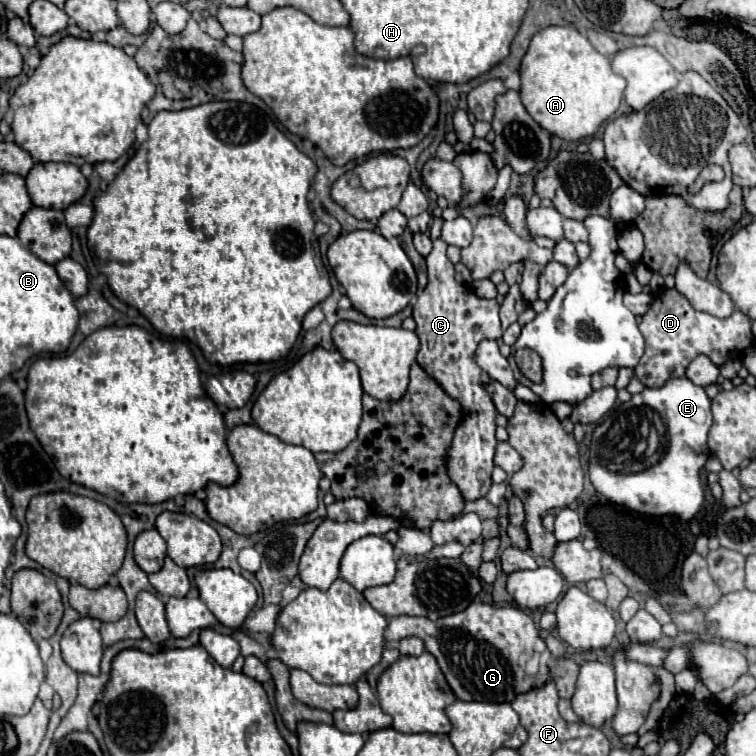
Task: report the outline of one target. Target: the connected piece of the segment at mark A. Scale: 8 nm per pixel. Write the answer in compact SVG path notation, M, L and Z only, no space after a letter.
M548 26L528 46L520 66L520 98L532 118L550 134L578 142L592 138L620 106L626 82L612 72L610 60L572 26Z

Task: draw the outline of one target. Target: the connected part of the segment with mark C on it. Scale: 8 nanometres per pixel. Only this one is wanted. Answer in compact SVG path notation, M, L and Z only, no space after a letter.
M434 240L434 248L426 258L428 264L428 286L424 294L418 296L414 304L416 334L420 338L418 364L452 396L456 398L466 416L456 428L452 448L448 452L448 476L460 488L464 500L476 500L488 492L492 486L492 468L494 468L494 450L496 450L496 408L492 398L488 398L490 376L484 374L474 362L474 350L480 340L502 338L498 302L484 300L474 294L466 294L464 286L454 280L454 266L446 258L448 244L444 240Z

